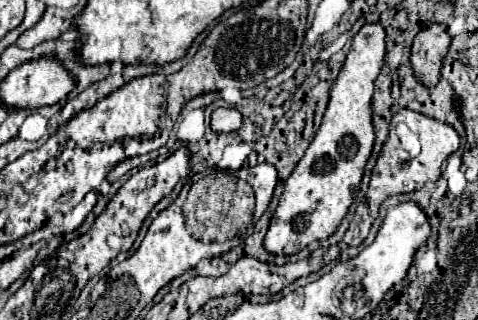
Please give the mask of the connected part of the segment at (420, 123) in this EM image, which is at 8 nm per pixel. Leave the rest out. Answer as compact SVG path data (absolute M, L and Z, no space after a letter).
M408 108L394 114L394 118L390 122L390 130L388 130L388 140L384 142L384 146L378 154L376 166L372 170L372 178L370 178L366 198L356 208L356 214L350 222L350 228L344 234L344 242L348 246L360 246L366 240L368 230L378 216L380 204L392 194L408 194L408 192L420 190L428 182L436 182L440 176L442 162L452 152L456 152L458 146L460 146L460 136L456 134L456 130L452 126L438 122L438 120L432 120L424 114L418 114L418 112L408 110Z

